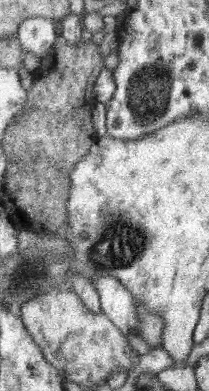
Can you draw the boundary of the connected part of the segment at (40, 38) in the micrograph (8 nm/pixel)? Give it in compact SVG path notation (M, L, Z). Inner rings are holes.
M35 17L24 20L18 30L17 37L24 53L30 52L37 57L48 55L51 46L55 44L55 26L53 20Z

